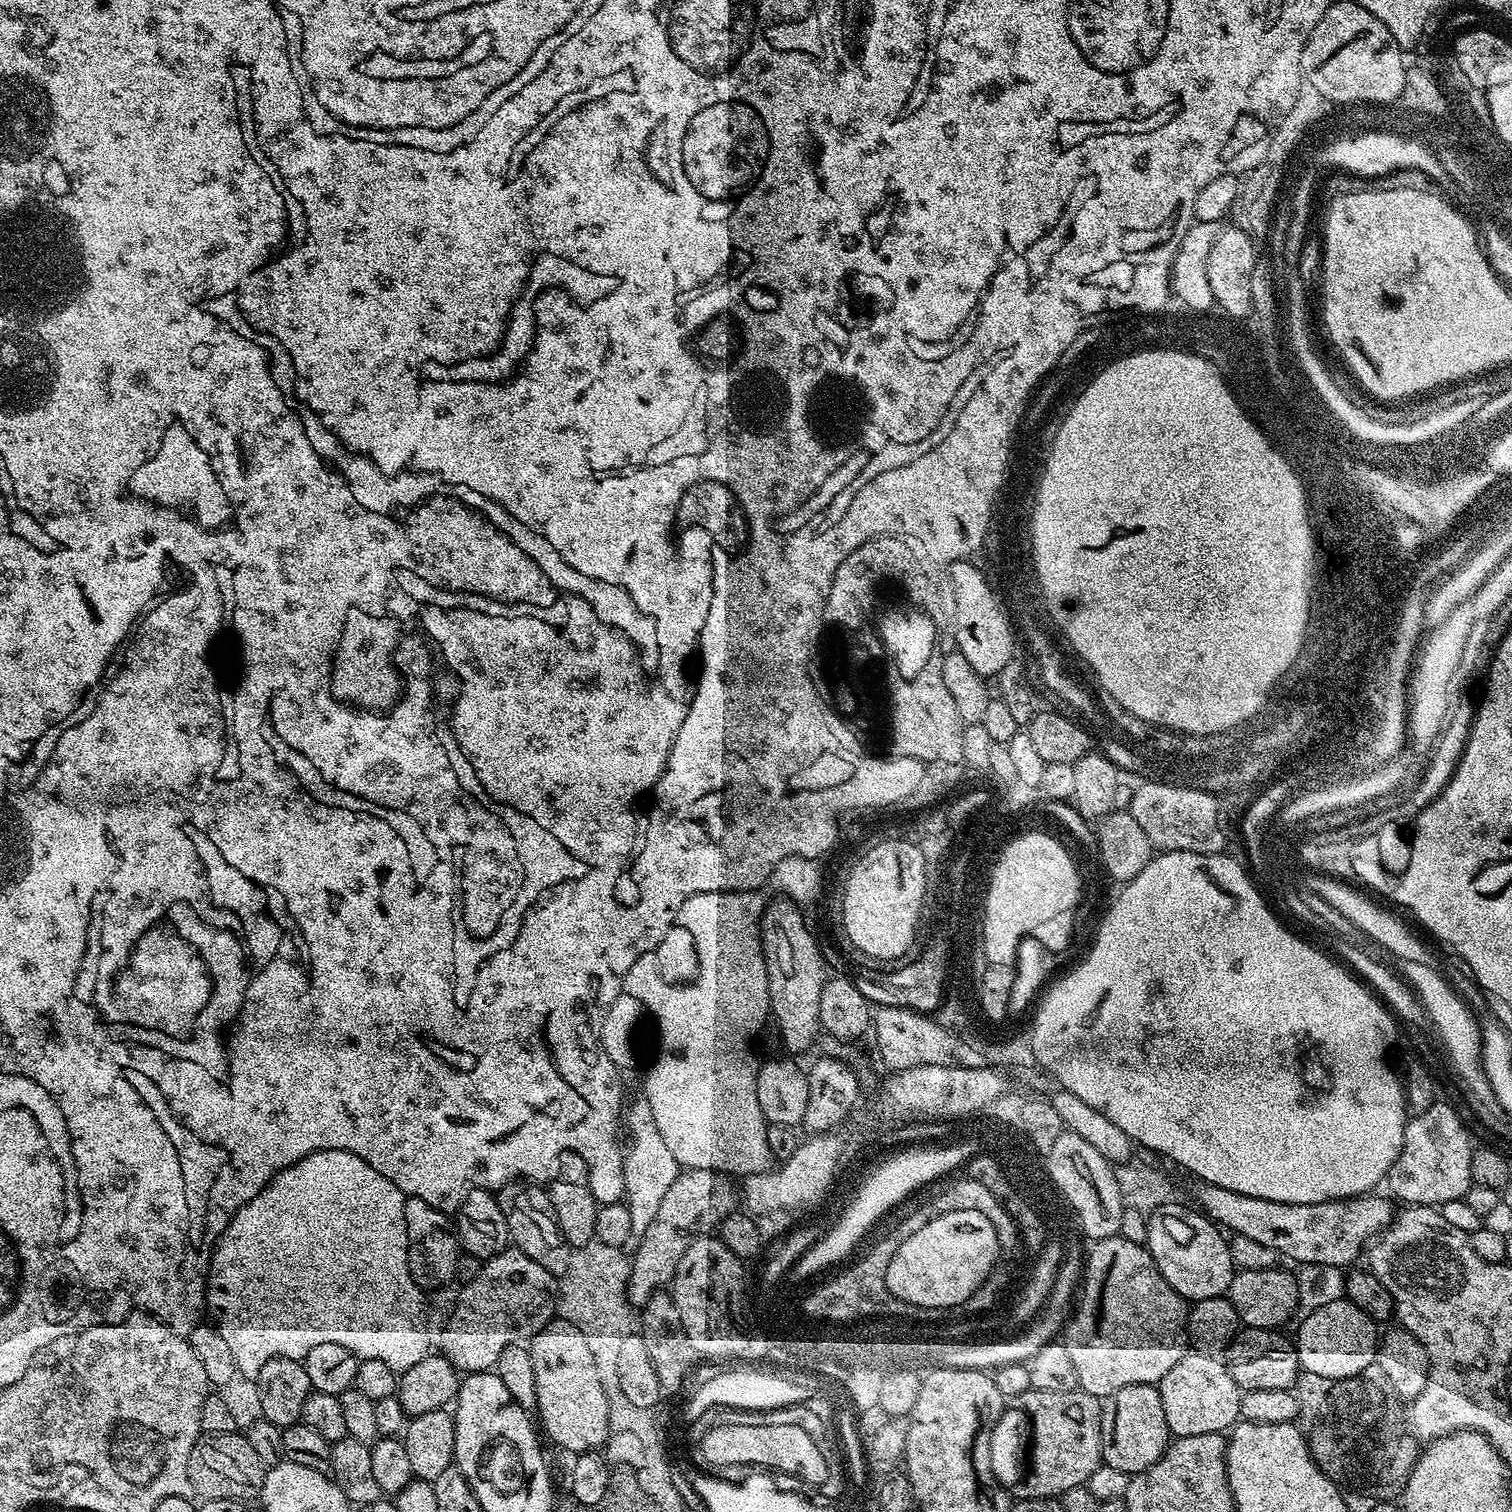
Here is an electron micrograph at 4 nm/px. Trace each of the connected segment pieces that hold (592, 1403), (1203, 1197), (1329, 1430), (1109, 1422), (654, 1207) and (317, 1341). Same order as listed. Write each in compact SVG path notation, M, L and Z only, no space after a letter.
M563 1318L553 1319L547 1328L532 1337L528 1353L534 1364L535 1411L540 1412L543 1435L571 1454L603 1449L608 1440L604 1435L605 1402L600 1390L604 1384L582 1330Z
M1205 1183L1195 1189L1194 1195L1198 1208L1207 1209L1208 1219L1221 1229L1229 1228L1229 1233L1262 1242L1262 1246L1270 1246L1270 1250L1280 1253L1281 1257L1296 1260L1297 1265L1321 1264L1347 1269L1352 1266L1347 1264L1365 1255L1372 1241L1387 1230L1394 1219L1393 1201L1387 1195L1365 1194L1317 1204L1283 1204Z
M1373 1366L1350 1378L1337 1380L1327 1380L1308 1372L1308 1380L1297 1380L1294 1391L1300 1404L1300 1416L1312 1427L1307 1429L1306 1439L1313 1462L1341 1489L1360 1492L1378 1502L1395 1501L1403 1493L1416 1465L1418 1440L1406 1419L1405 1405L1394 1394L1394 1386L1390 1386L1380 1367Z
M1155 1384L1122 1386L1103 1401L1100 1414L1100 1458L1114 1470L1135 1474L1154 1466L1168 1448L1170 1433L1166 1410L1162 1410L1162 1394Z
M637 1098L632 1104L632 1145L624 1152L624 1181L626 1182L626 1203L630 1210L630 1226L633 1237L639 1238L654 1221L662 1198L673 1185L682 1166L670 1154L670 1146L662 1138L658 1126L652 1120L652 1111L648 1101Z
M322 1150L321 1152L311 1152L309 1156L304 1156L297 1161L296 1164L289 1165L288 1168L283 1168L281 1172L277 1172L270 1183L259 1192L254 1198L250 1198L250 1202L243 1204L240 1209L232 1215L232 1219L228 1221L224 1232L220 1235L219 1240L216 1241L214 1247L211 1249L212 1261L207 1261L206 1272L208 1268L208 1289L204 1292L204 1300L208 1303L208 1312L211 1323L218 1330L218 1334L222 1334L222 1339L227 1343L228 1349L234 1353L234 1362L236 1363L236 1371L241 1376L250 1376L255 1378L258 1370L262 1370L262 1366L266 1366L266 1362L270 1358L290 1358L291 1360L303 1361L306 1354L310 1354L310 1350L314 1350L314 1346L322 1346L322 1342L334 1342L337 1346L344 1346L346 1350L350 1350L360 1360L377 1359L381 1362L386 1362L397 1374L406 1371L410 1366L414 1366L418 1362L422 1362L424 1357L429 1355L430 1348L428 1348L428 1320L424 1317L424 1297L425 1293L416 1284L414 1277L411 1276L410 1266L408 1265L408 1244L405 1223L405 1211L403 1209L405 1202L405 1194L402 1190L398 1190L398 1186L394 1186L394 1182L390 1182L390 1178L386 1178L382 1174L378 1174L378 1170L374 1170L374 1166L367 1164L362 1158L358 1158L358 1154L347 1152L346 1150Z

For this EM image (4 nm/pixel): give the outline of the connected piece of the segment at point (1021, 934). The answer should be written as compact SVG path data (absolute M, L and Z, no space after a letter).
M1047 831L1008 844L993 872L986 908L987 957L993 965L1011 965L1020 943L1034 930L1043 929L1047 918L1080 902L1082 882L1069 852Z

